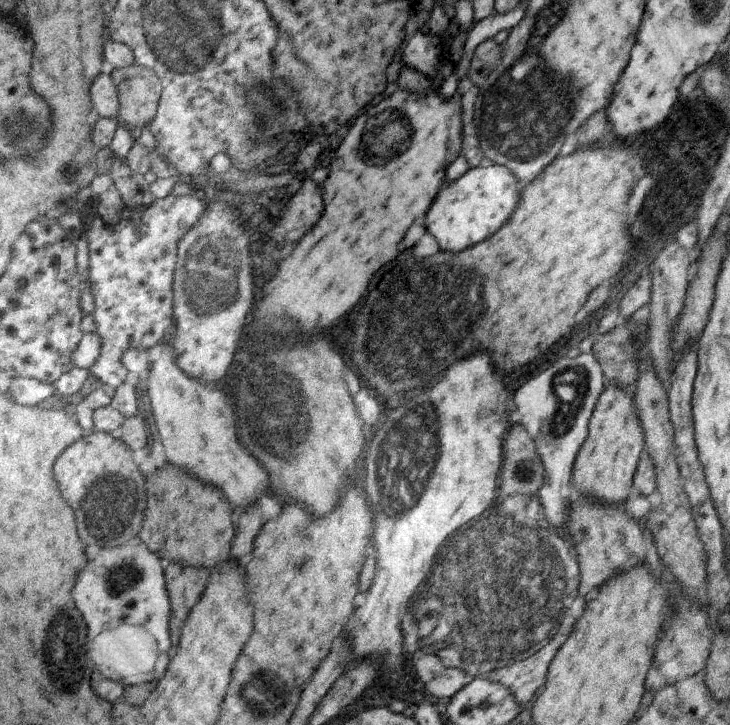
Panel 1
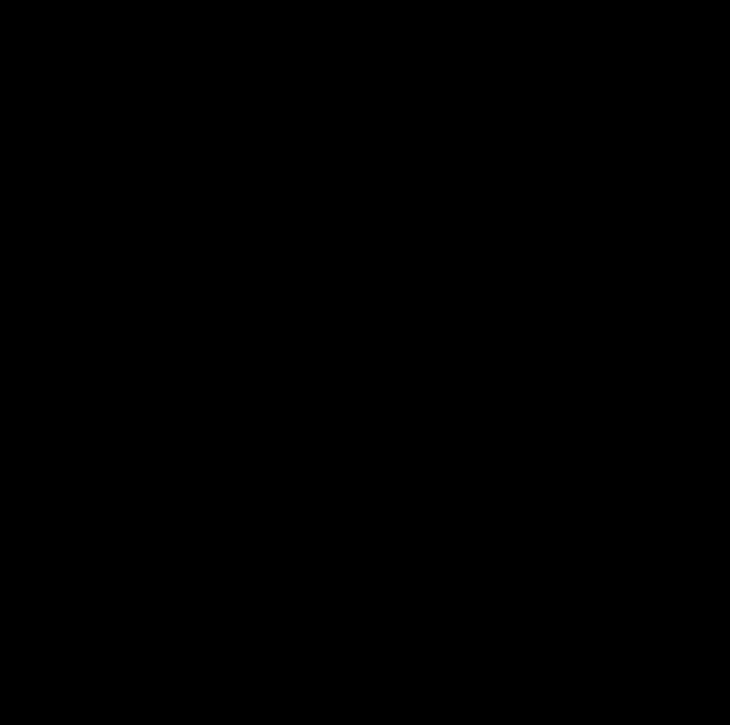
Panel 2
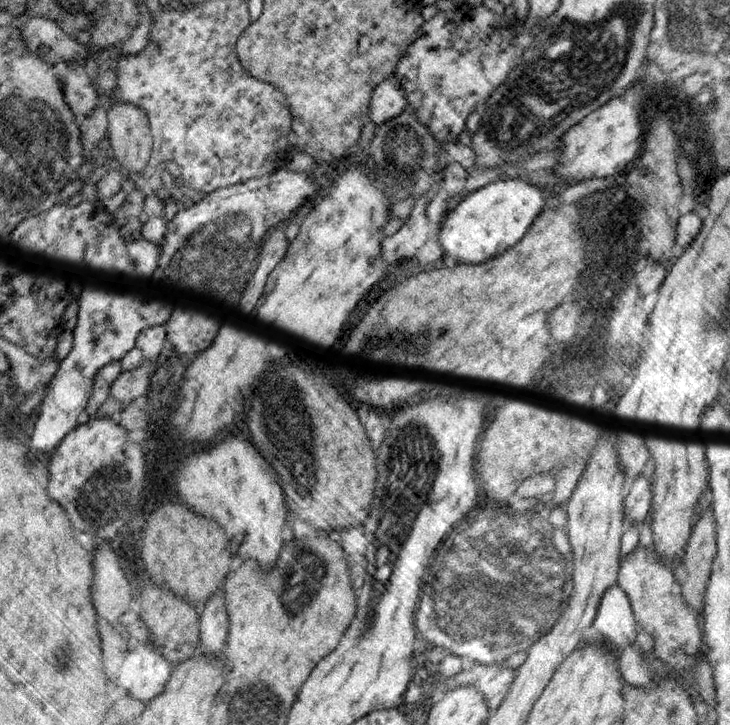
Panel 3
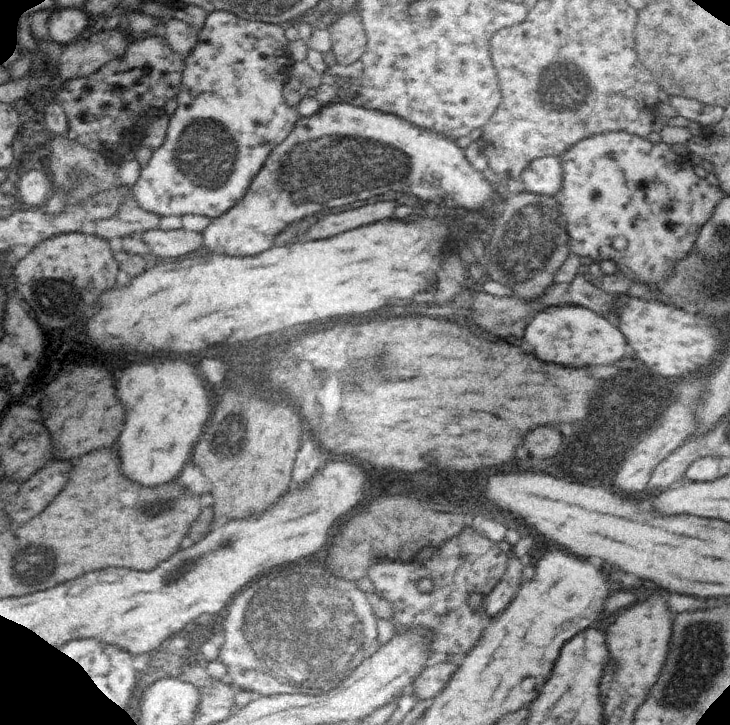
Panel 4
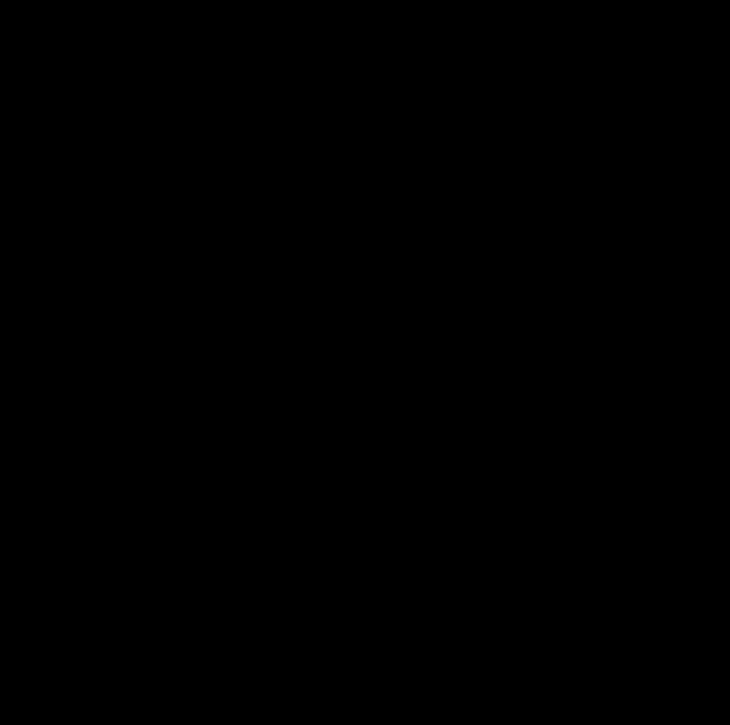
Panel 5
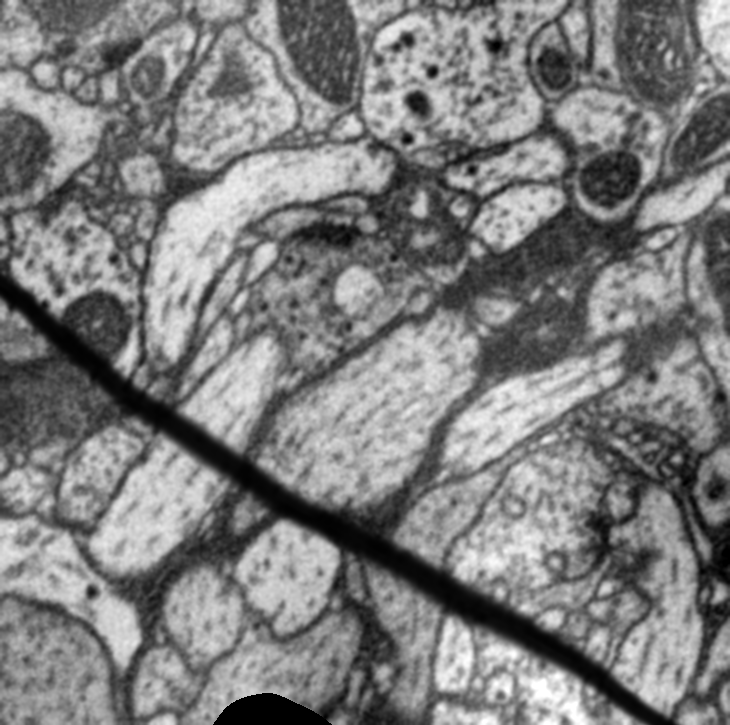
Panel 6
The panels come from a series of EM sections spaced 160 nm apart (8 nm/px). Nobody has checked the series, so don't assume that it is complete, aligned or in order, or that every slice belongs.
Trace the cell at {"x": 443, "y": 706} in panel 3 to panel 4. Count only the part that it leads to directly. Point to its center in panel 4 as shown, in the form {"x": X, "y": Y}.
{"x": 168, "y": 707}

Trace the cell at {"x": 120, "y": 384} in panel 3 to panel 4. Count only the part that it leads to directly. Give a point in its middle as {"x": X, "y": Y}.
{"x": 176, "y": 244}

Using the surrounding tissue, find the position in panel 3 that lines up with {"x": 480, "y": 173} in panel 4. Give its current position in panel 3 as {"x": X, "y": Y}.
{"x": 320, "y": 164}

